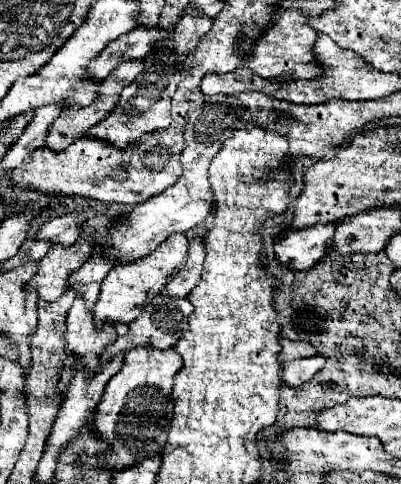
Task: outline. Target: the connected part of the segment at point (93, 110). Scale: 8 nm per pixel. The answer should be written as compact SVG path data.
M131 60L131 62L127 62L127 66L119 66L101 86L101 92L99 92L99 96L89 104L89 106L85 106L85 108L77 108L77 110L65 110L65 112L61 112L61 116L51 124L51 128L49 128L49 134L47 134L47 146L51 148L51 150L63 150L63 148L67 148L69 144L73 144L77 138L83 138L85 134L87 134L87 130L91 128L91 126L95 126L99 120L103 120L109 112L111 112L111 108L117 104L117 100L119 100L119 92L121 92L121 88L123 86L127 86L139 72L143 70L143 62L141 60Z

